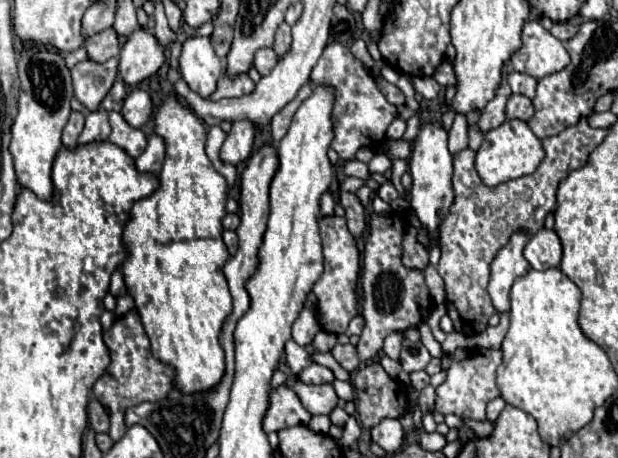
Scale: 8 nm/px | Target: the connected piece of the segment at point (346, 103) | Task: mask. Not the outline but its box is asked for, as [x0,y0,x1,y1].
[311,43,397,161]

